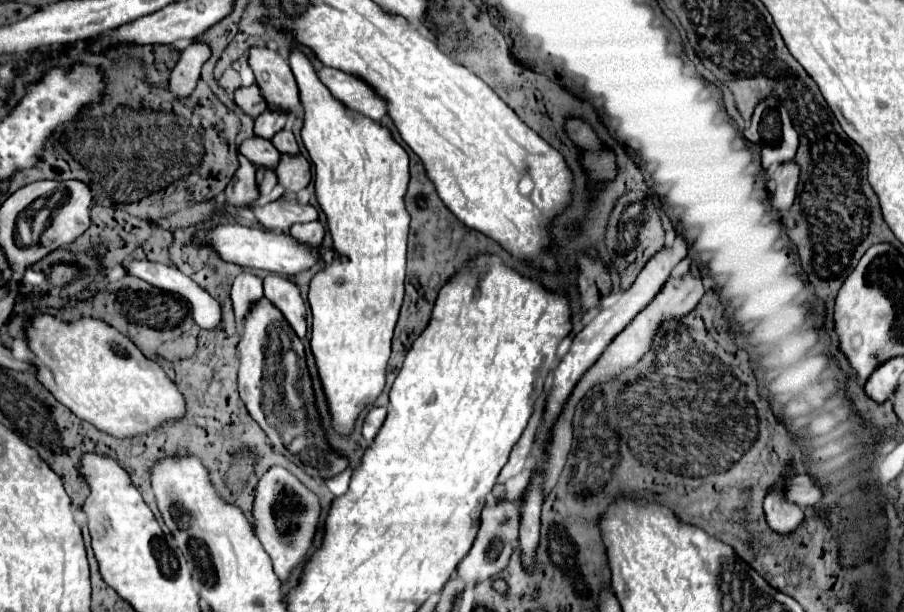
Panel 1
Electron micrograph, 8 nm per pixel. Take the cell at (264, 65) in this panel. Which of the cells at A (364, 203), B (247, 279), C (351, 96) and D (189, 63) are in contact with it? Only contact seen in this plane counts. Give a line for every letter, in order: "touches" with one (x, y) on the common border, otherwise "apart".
A: touches (294, 77)
B: apart
C: apart
D: apart

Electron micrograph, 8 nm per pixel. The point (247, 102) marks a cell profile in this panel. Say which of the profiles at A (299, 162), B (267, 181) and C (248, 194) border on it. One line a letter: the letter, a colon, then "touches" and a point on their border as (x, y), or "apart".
A: apart
B: apart
C: apart

